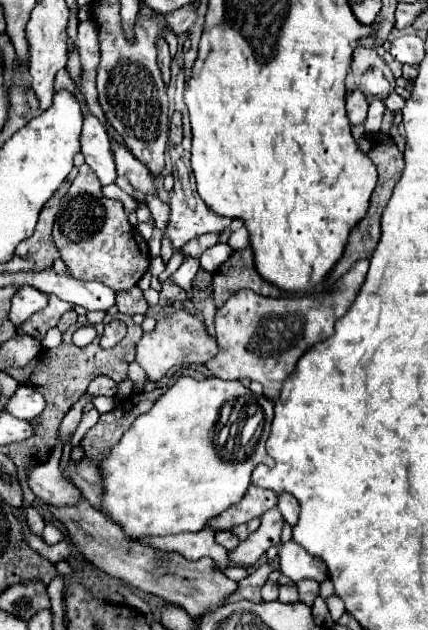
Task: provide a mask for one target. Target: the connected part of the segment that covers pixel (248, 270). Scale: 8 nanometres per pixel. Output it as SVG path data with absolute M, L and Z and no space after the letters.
M251 247L233 251L233 255L215 271L215 277L213 277L215 307L219 309L233 293L237 293L243 287L247 287L259 295L267 295L267 297L291 297L289 293L279 291L279 287L265 281L257 273Z

